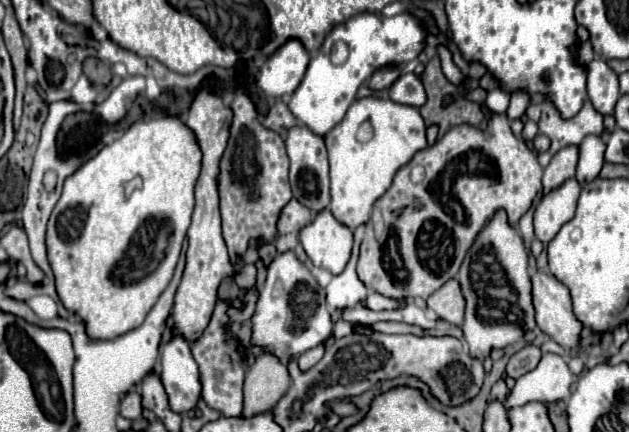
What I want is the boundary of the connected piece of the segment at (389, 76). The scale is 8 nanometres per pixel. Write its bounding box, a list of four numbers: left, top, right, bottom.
[368,68,400,90]

